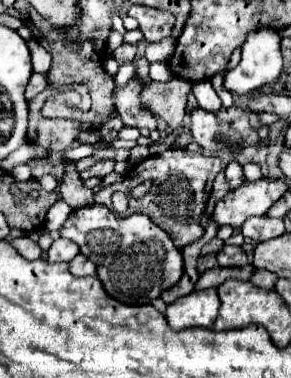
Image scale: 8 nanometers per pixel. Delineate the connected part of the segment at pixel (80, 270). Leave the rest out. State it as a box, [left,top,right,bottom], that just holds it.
[69,255,97,277]

